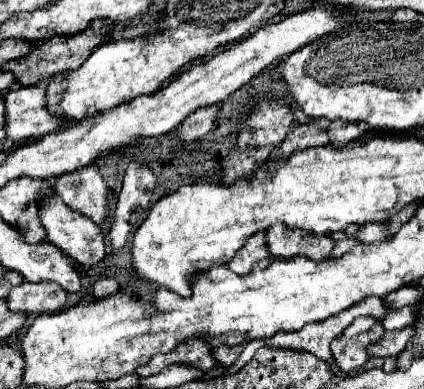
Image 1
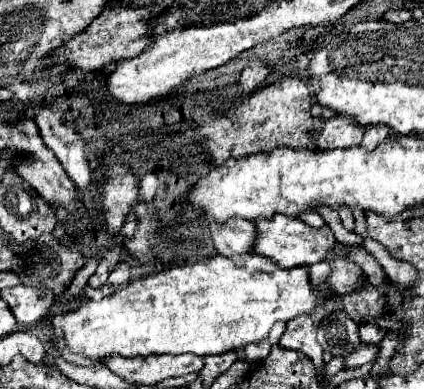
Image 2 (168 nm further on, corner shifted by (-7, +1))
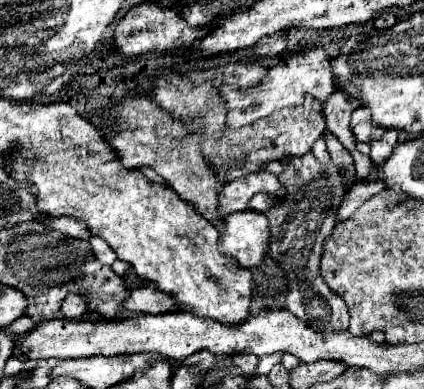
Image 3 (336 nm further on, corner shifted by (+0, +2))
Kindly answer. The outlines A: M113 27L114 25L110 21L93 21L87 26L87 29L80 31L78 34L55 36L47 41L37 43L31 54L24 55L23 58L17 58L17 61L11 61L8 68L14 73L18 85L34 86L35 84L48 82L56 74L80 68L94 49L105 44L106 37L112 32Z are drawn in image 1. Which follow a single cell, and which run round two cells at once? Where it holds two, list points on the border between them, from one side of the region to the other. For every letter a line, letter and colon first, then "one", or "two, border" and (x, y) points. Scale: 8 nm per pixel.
A: one

